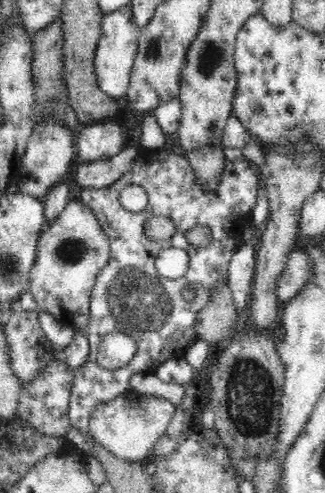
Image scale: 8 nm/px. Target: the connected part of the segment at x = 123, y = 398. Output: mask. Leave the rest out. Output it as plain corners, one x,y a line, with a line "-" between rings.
129,389
109,402
98,404
89,417
88,429
91,437
116,457
142,463
150,457
154,444
173,420
174,412
175,405
169,399

